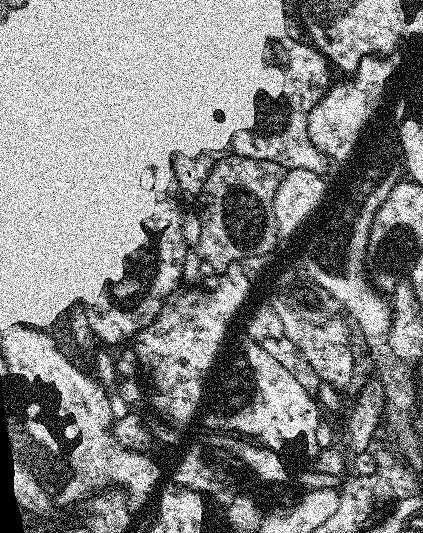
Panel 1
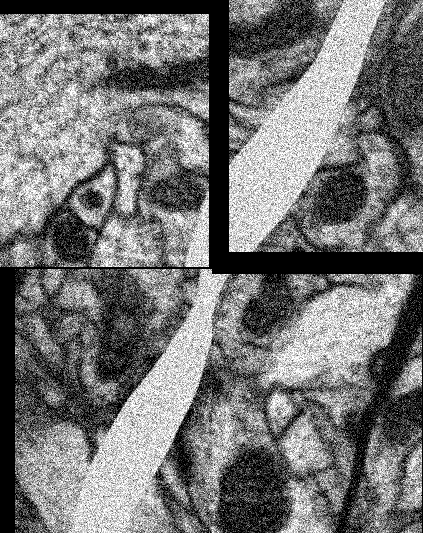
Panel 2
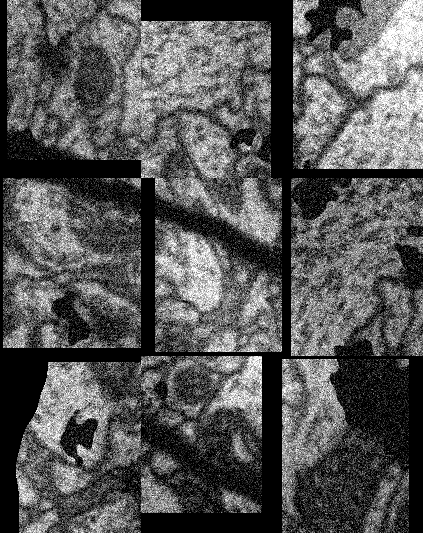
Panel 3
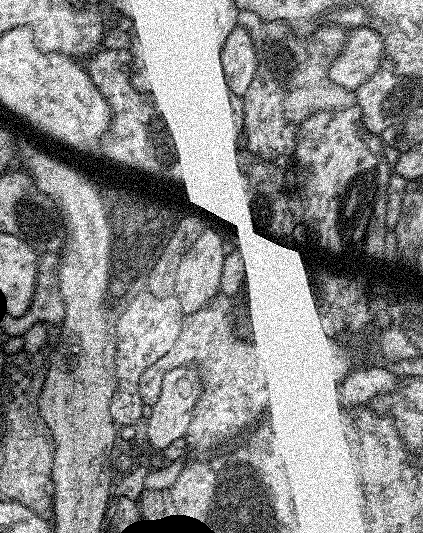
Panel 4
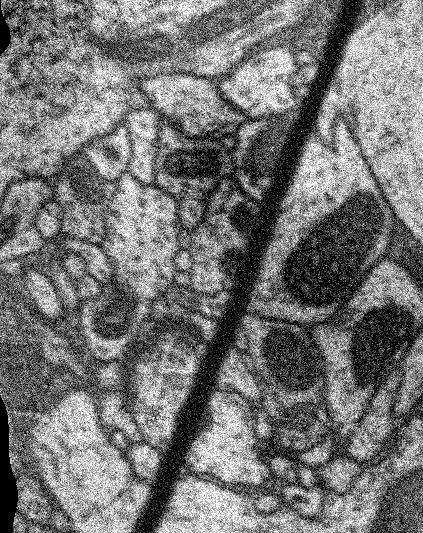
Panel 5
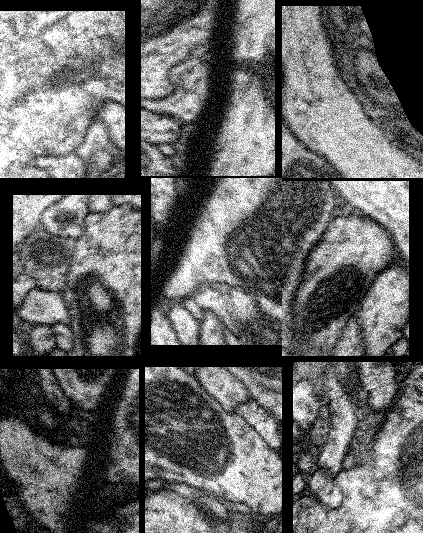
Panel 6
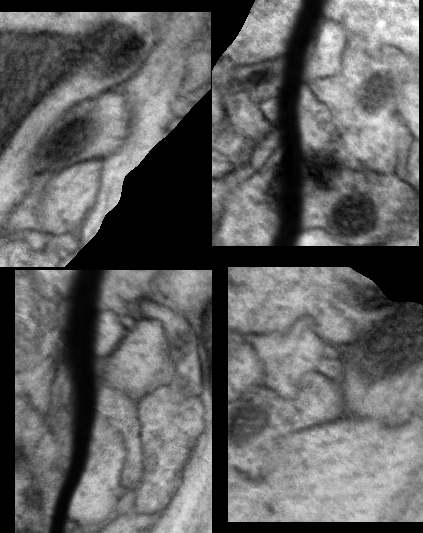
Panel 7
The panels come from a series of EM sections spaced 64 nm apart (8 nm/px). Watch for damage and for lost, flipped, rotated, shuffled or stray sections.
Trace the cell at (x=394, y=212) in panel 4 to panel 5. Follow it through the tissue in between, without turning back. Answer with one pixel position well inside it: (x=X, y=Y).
(x=88, y=289)

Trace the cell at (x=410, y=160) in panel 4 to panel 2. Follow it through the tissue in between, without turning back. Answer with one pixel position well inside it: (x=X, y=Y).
(x=53, y=274)

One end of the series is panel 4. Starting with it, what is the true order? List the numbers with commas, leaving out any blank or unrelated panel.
4, 7, 3, 1, 6, 2, 5

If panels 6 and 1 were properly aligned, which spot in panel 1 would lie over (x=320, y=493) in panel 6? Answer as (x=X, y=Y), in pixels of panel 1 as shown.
(x=349, y=452)

